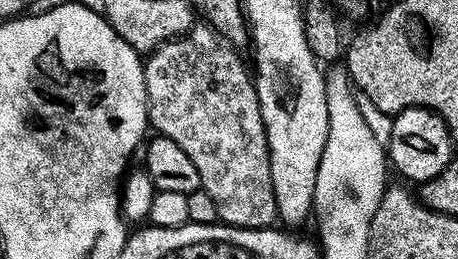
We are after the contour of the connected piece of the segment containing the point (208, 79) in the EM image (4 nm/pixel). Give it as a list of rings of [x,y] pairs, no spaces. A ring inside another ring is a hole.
[[[208,23],[194,24],[193,28],[185,32],[182,37],[174,37],[172,41],[164,41],[158,49],[154,49],[143,61],[149,123],[160,136],[175,139],[175,143],[179,143],[179,147],[183,147],[183,151],[187,151],[191,163],[195,163],[195,167],[199,167],[201,188],[207,191],[207,195],[211,195],[211,199],[215,199],[215,207],[219,207],[219,218],[224,224],[233,225],[236,229],[268,229],[278,220],[278,215],[275,207],[275,191],[271,187],[271,163],[269,162],[267,135],[265,134],[265,124],[259,107],[254,78],[247,68],[246,58],[244,61],[237,53],[240,53],[238,46],[232,45],[225,37],[220,37],[212,25]]]

